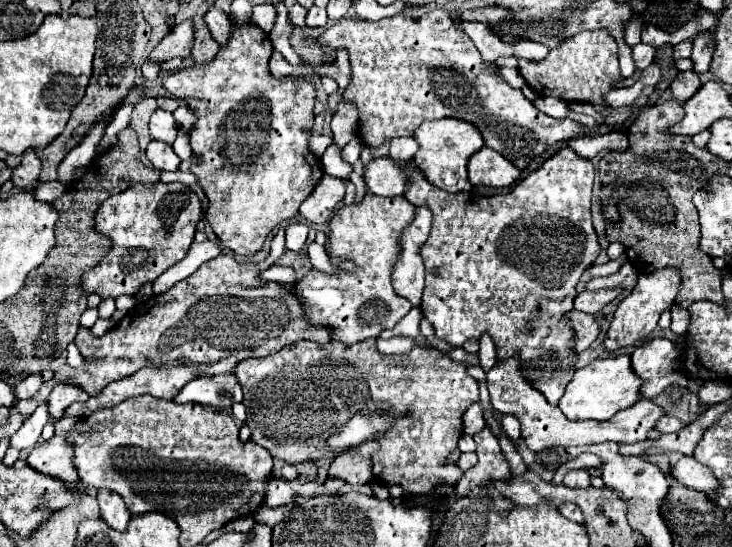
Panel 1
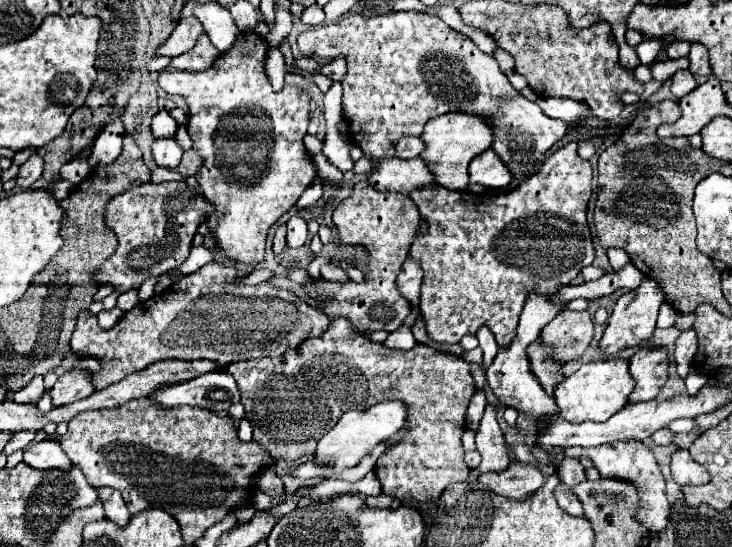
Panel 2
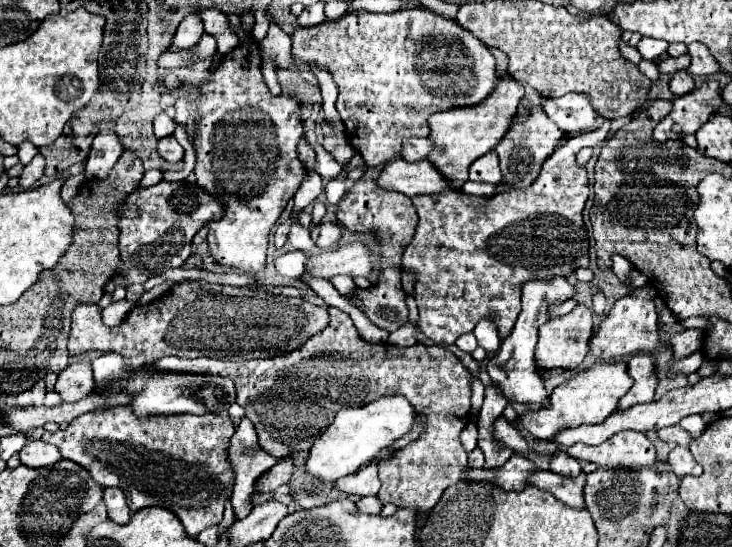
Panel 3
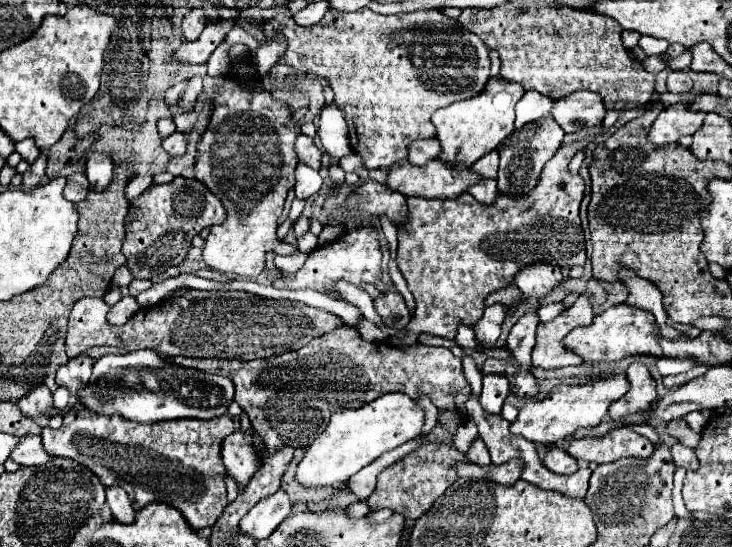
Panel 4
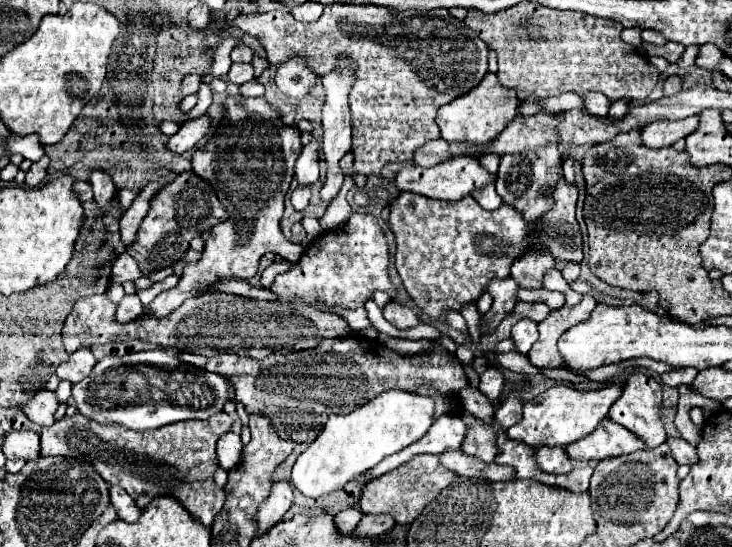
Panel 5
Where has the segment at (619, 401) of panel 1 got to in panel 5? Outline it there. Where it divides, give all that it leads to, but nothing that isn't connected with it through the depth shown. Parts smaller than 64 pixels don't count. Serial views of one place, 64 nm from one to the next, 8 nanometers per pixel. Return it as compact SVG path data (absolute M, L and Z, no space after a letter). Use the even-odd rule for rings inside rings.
M554 386L540 396L528 400L524 404L524 416L522 420L506 430L506 436L512 440L520 440L532 448L538 446L568 446L576 440L582 440L582 436L588 436L596 430L596 426L608 416L610 406L620 398L622 388L610 386L604 390L592 390L592 392L578 392L568 386Z

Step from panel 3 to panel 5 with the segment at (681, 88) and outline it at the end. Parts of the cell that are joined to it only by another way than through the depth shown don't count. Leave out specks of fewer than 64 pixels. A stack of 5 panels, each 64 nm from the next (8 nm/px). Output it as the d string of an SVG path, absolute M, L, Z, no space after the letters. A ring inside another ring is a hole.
M670 76L670 78L666 78L664 80L664 96L674 96L676 92L680 92L680 88L682 88L682 80L680 80L680 76Z

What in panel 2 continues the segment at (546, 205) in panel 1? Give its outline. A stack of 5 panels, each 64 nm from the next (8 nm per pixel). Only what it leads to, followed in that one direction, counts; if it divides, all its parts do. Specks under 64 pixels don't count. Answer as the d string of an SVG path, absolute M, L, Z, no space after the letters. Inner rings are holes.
M576 140L558 148L530 180L508 192L472 194L428 186L410 194L422 220L428 224L426 232L414 238L408 256L418 260L424 270L418 308L426 332L434 342L458 344L464 334L476 334L480 326L488 324L498 346L508 346L516 334L524 300L532 290L552 294L558 286L570 284L584 266L592 264L594 248L586 222L586 206L592 194L592 166L590 161L578 158L578 144ZM534 342L528 348L528 358L532 362L532 370L536 374L536 378L540 380L540 384L544 386L544 390L552 396L554 388L562 382L562 368L558 364L554 364L554 360L550 358L550 352L544 350L544 346L538 342Z

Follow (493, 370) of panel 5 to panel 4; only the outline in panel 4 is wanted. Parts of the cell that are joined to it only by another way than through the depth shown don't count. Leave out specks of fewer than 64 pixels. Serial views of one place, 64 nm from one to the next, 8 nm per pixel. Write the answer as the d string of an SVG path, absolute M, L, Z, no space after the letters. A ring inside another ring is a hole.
M484 374L484 386L482 386L482 394L480 394L480 402L482 408L486 412L500 412L504 398L508 394L508 382L506 376L496 376L496 374Z

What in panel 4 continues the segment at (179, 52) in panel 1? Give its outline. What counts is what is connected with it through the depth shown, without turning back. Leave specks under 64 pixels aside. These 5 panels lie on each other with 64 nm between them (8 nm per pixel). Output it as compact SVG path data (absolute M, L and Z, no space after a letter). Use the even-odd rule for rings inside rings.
M192 8L182 20L182 40L188 40L188 42L198 40L198 36L206 28L206 22L208 22L208 18L206 18L204 10L202 8Z

